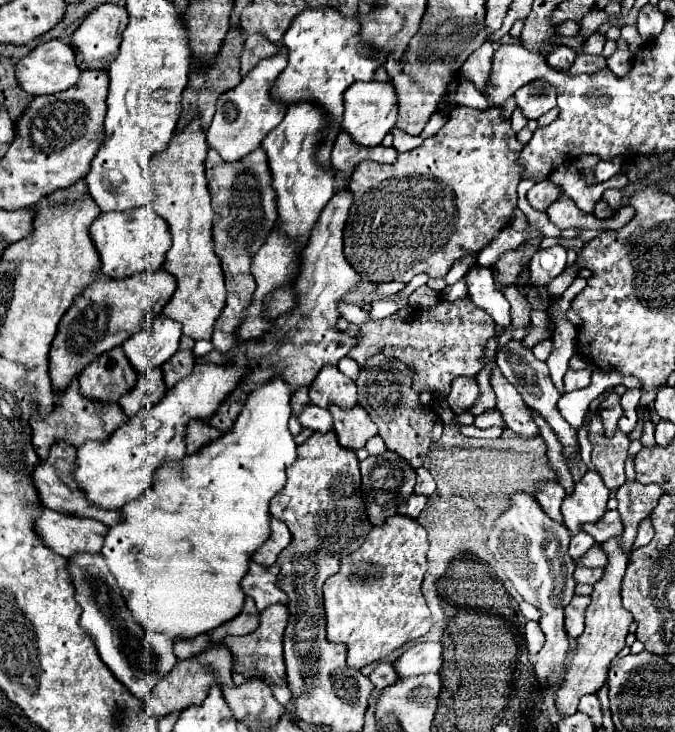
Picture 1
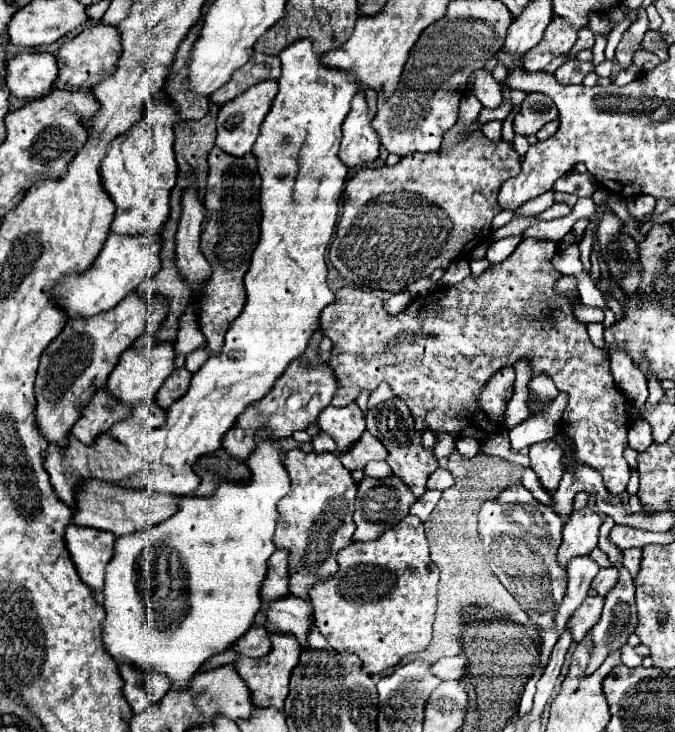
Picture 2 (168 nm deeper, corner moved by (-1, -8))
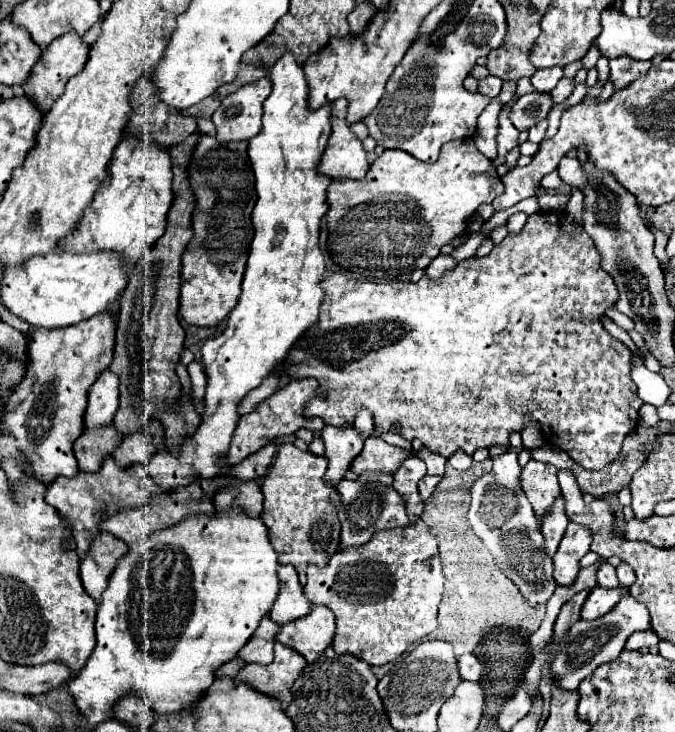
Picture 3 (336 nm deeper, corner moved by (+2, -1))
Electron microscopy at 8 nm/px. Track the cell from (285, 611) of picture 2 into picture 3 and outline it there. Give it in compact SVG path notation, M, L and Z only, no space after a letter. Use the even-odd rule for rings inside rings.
M312 605L312 613L280 627L278 641L292 647L308 663L314 663L326 647L332 645L336 633L334 613L324 605Z

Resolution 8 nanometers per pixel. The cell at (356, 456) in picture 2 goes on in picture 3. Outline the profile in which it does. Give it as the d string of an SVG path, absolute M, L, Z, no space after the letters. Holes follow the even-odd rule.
M368 437L364 441L362 453L352 463L352 471L356 475L364 475L364 473L388 473L388 475L394 475L398 465L402 465L402 461L406 457L410 457L410 455L412 455L410 451L406 451L402 447L388 445L380 437Z

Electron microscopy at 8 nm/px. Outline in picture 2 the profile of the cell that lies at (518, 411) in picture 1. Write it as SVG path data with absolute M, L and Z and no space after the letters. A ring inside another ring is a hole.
M553 440L537 442L537 444L531 444L529 458L531 458L531 468L535 470L543 488L547 488L549 492L555 492L563 474L561 448Z

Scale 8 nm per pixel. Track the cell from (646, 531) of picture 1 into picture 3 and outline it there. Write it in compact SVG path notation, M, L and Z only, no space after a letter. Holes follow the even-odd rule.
M622 563L622 565L618 567L618 579L620 579L620 587L630 587L630 585L636 581L636 575L634 575L634 571L630 569L628 563Z

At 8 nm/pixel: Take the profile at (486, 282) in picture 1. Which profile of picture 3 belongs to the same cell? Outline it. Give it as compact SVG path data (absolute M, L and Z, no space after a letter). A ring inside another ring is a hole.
M520 211L520 213L514 213L514 215L508 219L508 223L506 223L506 225L508 225L508 231L510 231L510 233L518 233L518 231L524 227L526 219L528 219L526 213L522 213L522 211Z

